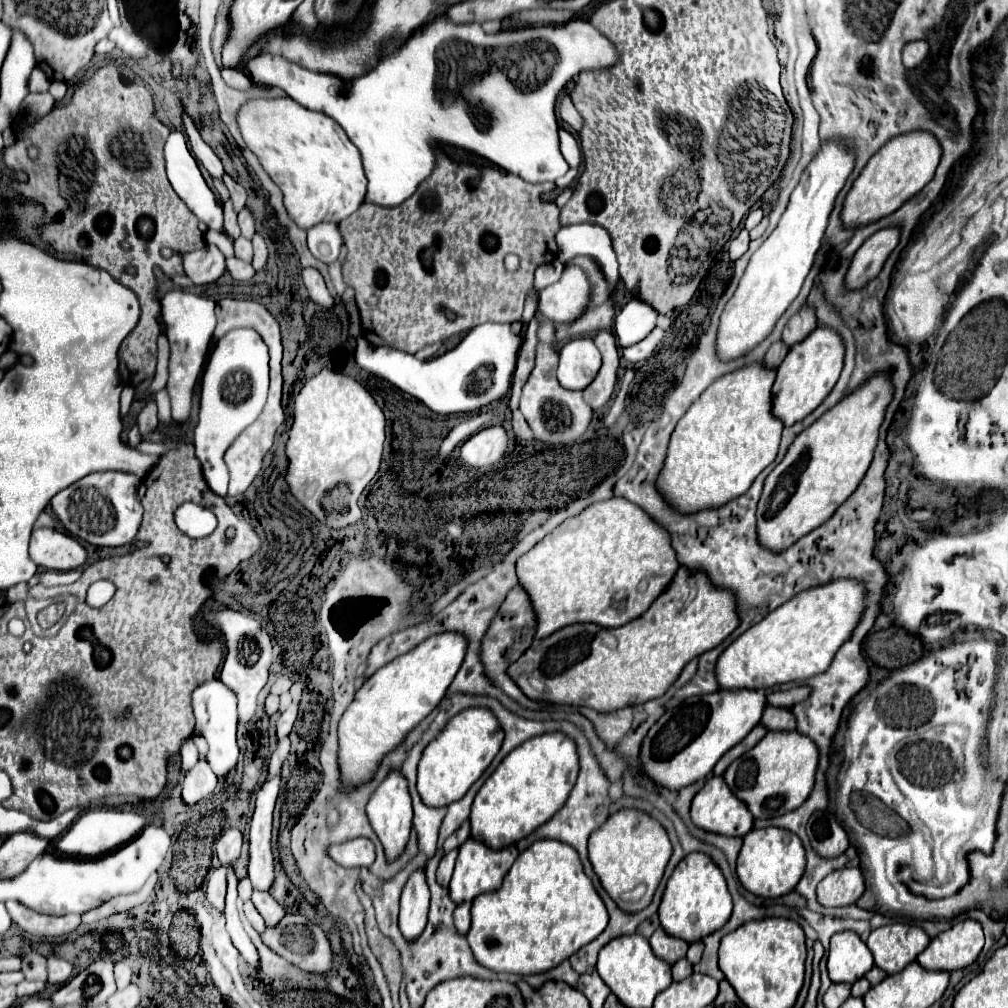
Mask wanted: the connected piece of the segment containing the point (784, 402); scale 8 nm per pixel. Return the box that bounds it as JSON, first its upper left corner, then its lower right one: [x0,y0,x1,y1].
[771,328,843,426]

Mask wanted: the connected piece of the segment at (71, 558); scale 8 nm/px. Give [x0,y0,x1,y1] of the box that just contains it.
[29,528,87,570]

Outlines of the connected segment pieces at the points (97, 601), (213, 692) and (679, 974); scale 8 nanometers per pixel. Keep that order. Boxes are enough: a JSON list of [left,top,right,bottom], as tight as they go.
[[86,580,115,608],[191,678,239,778],[671,958,693,982]]

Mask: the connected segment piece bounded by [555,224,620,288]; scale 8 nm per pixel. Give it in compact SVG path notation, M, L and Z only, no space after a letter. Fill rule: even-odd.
M579 224L579 228L561 226L555 234L555 242L559 246L559 258L571 260L575 256L591 256L599 262L602 271L611 288L619 282L617 260L611 248L609 234L593 224Z

